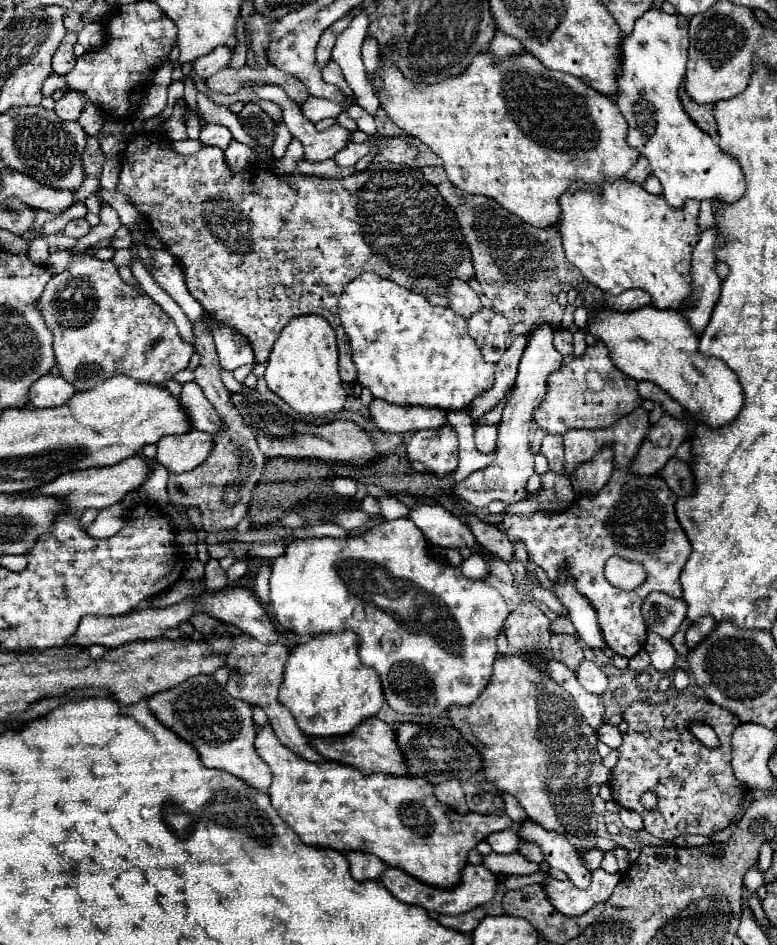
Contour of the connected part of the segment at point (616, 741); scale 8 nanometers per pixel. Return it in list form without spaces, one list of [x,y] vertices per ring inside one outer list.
[[[604,723],[604,727],[600,727],[600,729],[596,731],[596,735],[598,735],[598,739],[600,739],[602,743],[606,743],[610,749],[618,749],[618,747],[622,745],[622,733],[620,733],[620,729],[614,727],[614,725],[610,725],[610,723]]]

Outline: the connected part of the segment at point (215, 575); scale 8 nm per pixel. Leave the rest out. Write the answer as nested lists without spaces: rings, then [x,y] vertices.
[[[210,559],[206,563],[206,581],[204,581],[204,591],[206,593],[216,593],[222,587],[228,585],[228,577],[226,571],[220,567],[220,563],[216,559]]]

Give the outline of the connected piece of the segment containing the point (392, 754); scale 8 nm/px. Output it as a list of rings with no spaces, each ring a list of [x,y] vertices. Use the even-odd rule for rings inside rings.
[[[378,717],[366,719],[350,735],[332,737],[332,739],[310,739],[310,741],[312,741],[312,747],[316,747],[324,759],[350,765],[354,769],[364,771],[364,775],[384,773],[384,775],[396,775],[396,777],[404,777],[404,775],[410,777],[410,771],[404,759],[404,751],[400,751],[400,745],[396,741],[396,731],[388,723],[380,721]]]

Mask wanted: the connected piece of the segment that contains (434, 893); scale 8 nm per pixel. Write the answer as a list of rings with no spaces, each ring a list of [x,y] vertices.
[[[466,865],[464,871],[462,871],[462,879],[460,879],[460,885],[456,885],[454,889],[436,889],[436,887],[430,887],[430,885],[424,885],[420,881],[416,881],[414,877],[406,875],[404,871],[400,869],[386,869],[386,873],[382,875],[382,885],[396,897],[400,899],[402,903],[410,903],[410,905],[420,905],[424,907],[426,911],[436,911],[440,915],[460,915],[460,913],[466,913],[474,907],[480,907],[488,901],[492,901],[492,897],[496,895],[498,891],[498,877],[486,869],[484,865]]]

